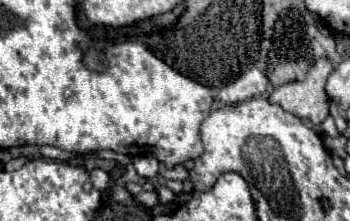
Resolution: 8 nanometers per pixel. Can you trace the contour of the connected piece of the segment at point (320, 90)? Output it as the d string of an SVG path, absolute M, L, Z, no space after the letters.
M316 59L304 81L290 81L276 87L268 101L300 119L322 123L328 117L328 97L324 85L332 69L334 67L328 59Z

